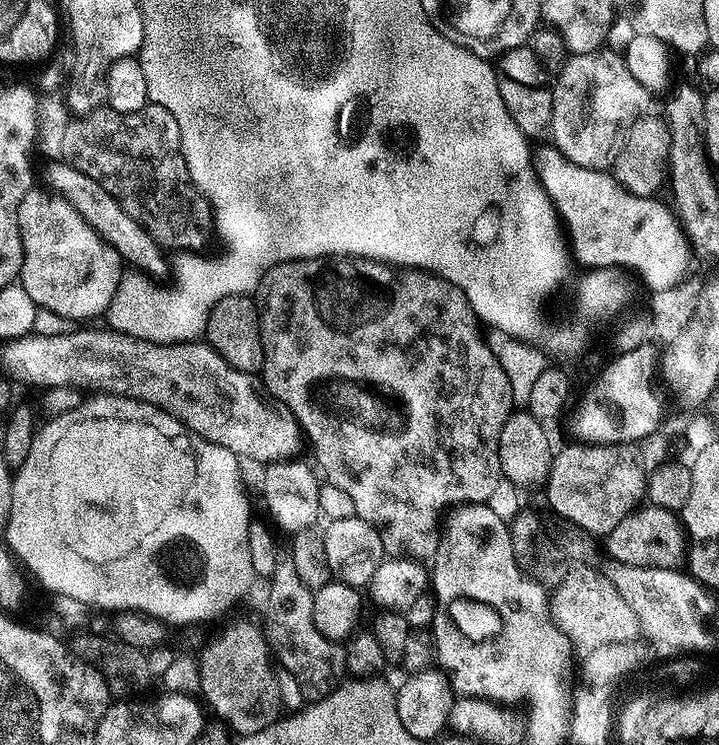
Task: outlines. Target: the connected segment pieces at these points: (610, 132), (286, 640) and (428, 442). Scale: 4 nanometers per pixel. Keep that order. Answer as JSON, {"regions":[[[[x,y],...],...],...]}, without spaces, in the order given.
{"regions":[[[[608,51],[565,60],[555,77],[556,88],[554,84],[550,92],[551,143],[570,162],[601,170],[611,169],[619,161],[622,141],[650,99],[648,89],[630,74],[625,57]]],[[[284,558],[277,563],[268,585],[270,585],[268,588],[268,613],[265,614],[264,620],[262,619],[262,635],[268,642],[271,655],[275,657],[278,664],[278,659],[280,659],[279,667],[283,671],[289,672],[298,682],[305,701],[315,702],[323,696],[329,696],[336,689],[336,685],[345,679],[345,649],[337,641],[322,635],[318,626],[314,624],[313,591],[302,582],[301,578],[298,578],[298,571],[292,565],[291,559]]],[[[325,256],[314,260],[293,258],[273,266],[260,280],[258,307],[264,347],[263,387],[271,399],[287,408],[300,423],[301,433],[316,451],[315,463],[323,479],[350,494],[356,515],[376,527],[389,557],[411,558],[421,562],[427,561],[427,556],[428,559],[435,557],[442,535],[442,512],[438,505],[440,500],[444,500],[444,484],[448,484],[448,464],[444,464],[444,452],[448,452],[448,424],[452,424],[460,436],[468,432],[468,456],[488,456],[488,484],[492,484],[492,476],[497,479],[502,476],[499,434],[514,404],[511,386],[497,353],[492,348],[488,349],[487,342],[480,337],[480,328],[476,325],[478,317],[466,294],[462,294],[458,286],[421,268],[385,264],[382,260],[371,260],[365,256]]]]}

